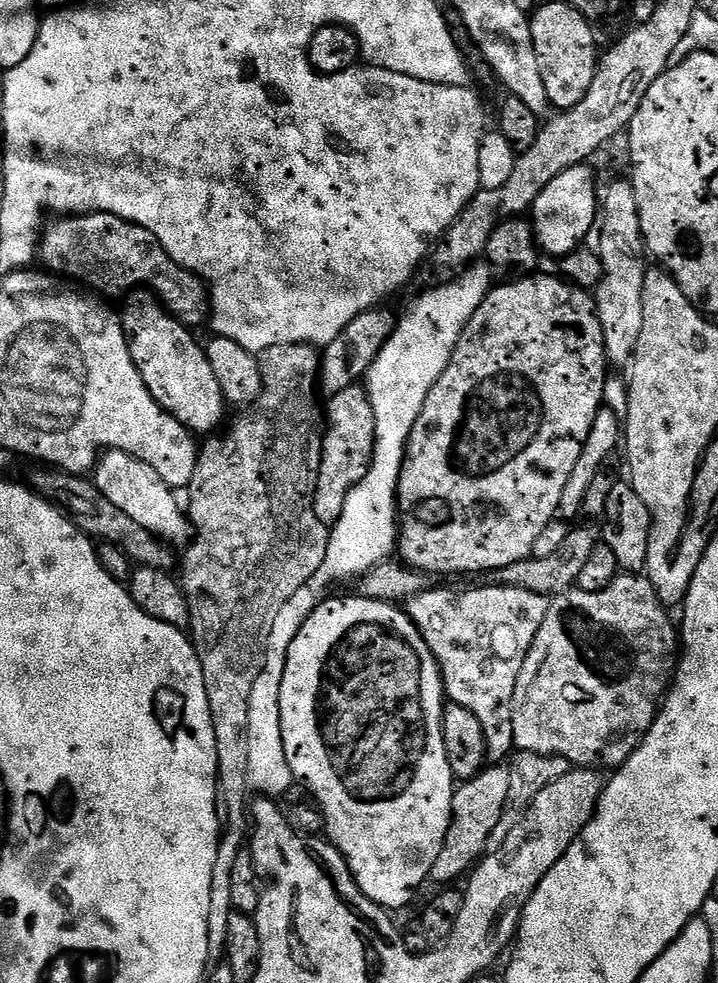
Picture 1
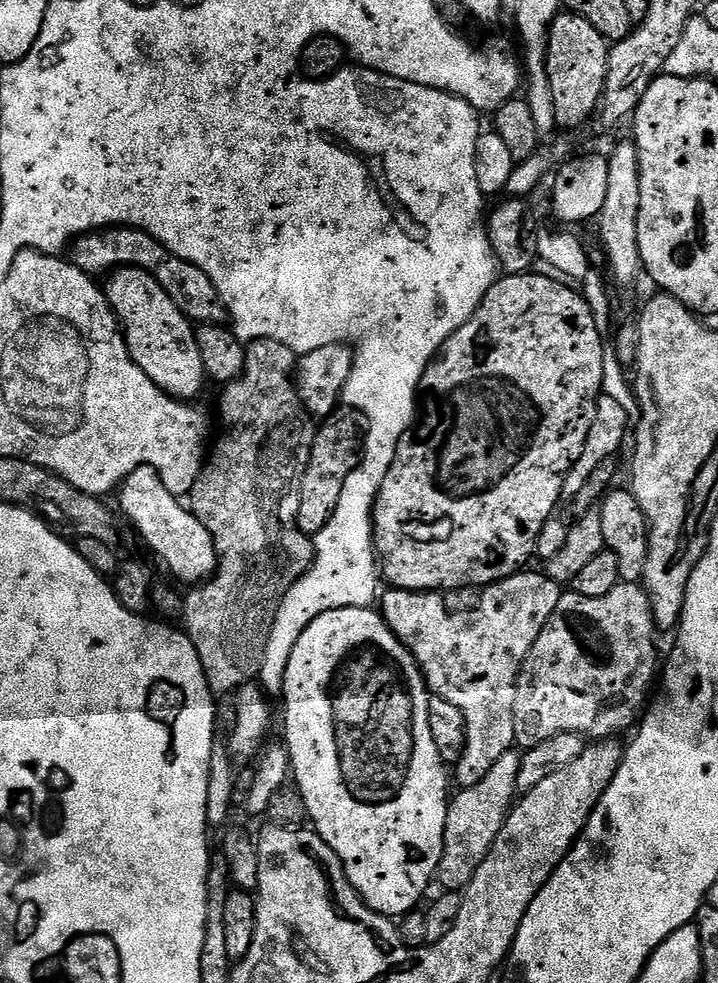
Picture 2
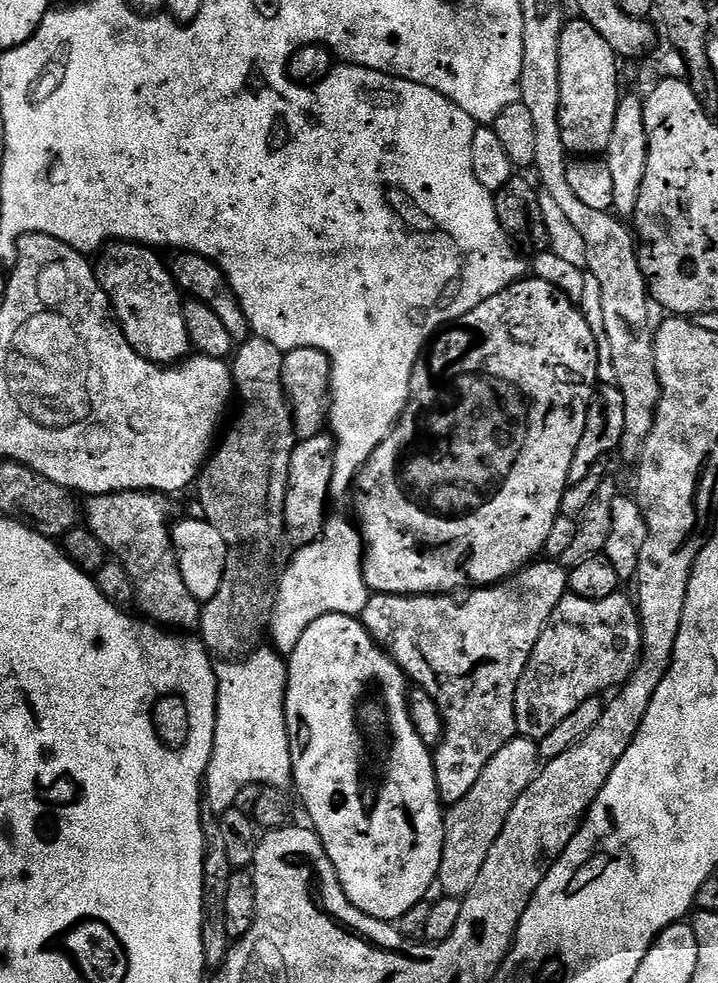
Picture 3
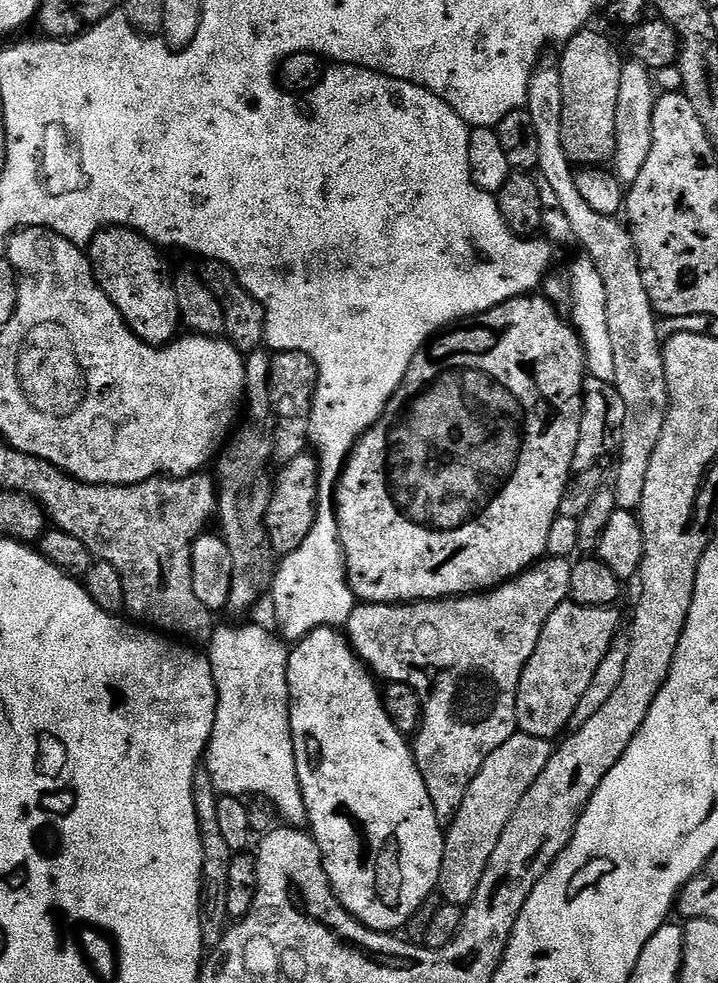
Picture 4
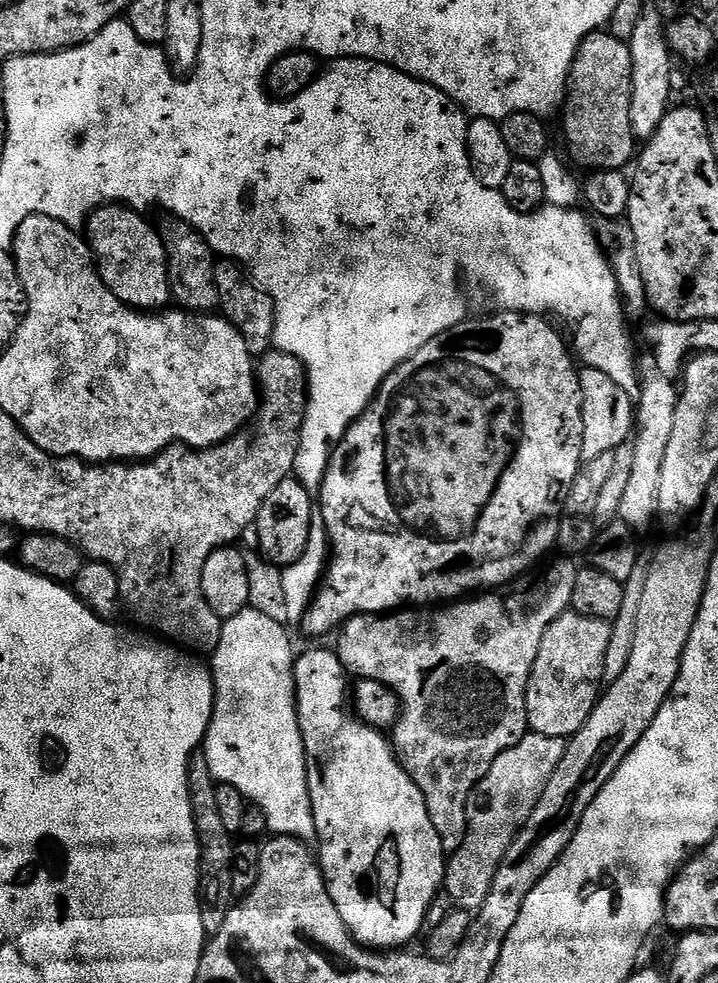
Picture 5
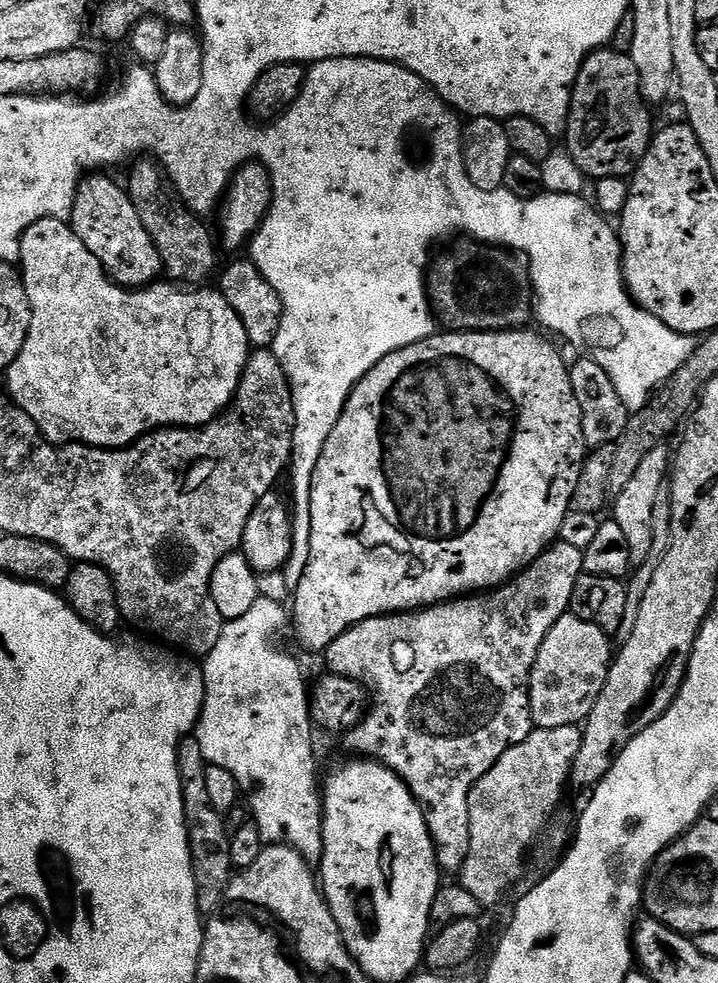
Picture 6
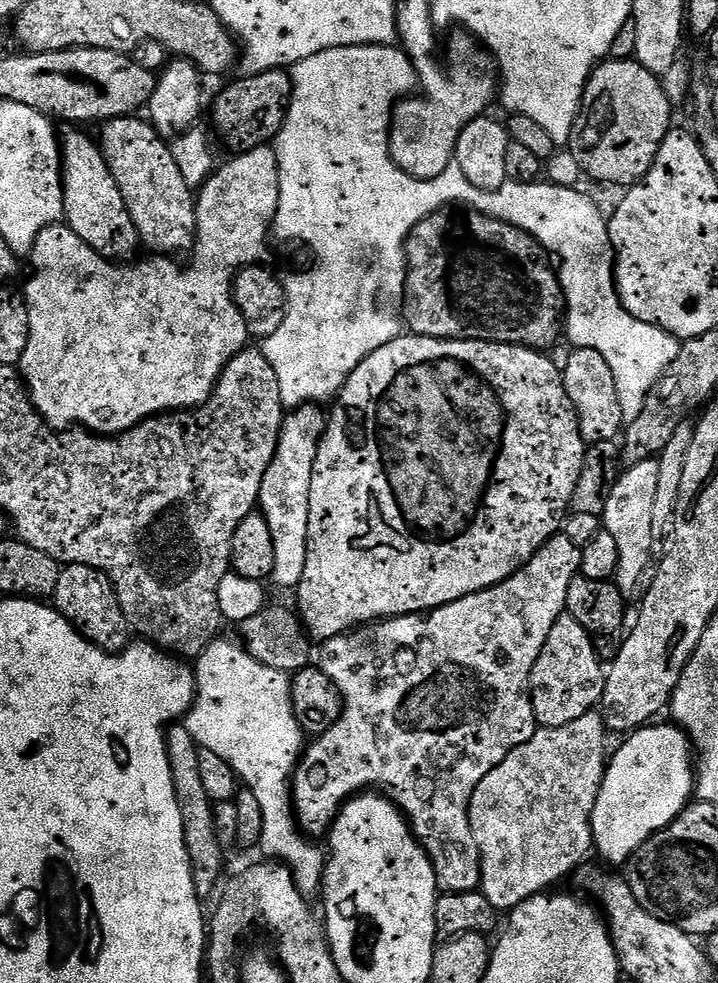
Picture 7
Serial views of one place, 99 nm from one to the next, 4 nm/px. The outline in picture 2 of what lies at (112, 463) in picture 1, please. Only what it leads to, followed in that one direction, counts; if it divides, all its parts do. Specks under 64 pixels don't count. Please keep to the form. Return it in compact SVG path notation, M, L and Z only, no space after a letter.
M143 464L135 468L118 489L119 511L132 519L145 542L160 555L160 560L187 586L195 586L208 579L216 571L218 553L214 538L206 526L192 513L191 507L184 508L181 501L160 481L153 468Z

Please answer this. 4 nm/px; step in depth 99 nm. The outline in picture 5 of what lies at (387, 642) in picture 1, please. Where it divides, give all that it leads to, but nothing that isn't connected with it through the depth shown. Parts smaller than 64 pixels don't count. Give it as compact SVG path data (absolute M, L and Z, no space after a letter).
M312 648L309 652L304 652L295 657L294 671L296 674L296 713L298 714L298 726L302 734L304 743L304 753L308 763L308 789L310 790L310 802L314 810L314 822L316 823L315 843L320 844L318 851L318 863L320 873L324 876L324 881L328 887L330 898L334 906L338 906L338 914L342 914L342 922L346 922L348 931L358 943L373 950L400 950L408 944L416 935L420 928L425 927L424 919L428 913L428 907L432 900L441 891L444 883L444 865L446 863L446 853L438 830L434 830L434 822L426 810L426 802L422 790L406 774L406 770L401 766L400 760L393 752L389 737L383 731L372 728L363 723L351 711L344 709L344 703L350 700L350 684L347 684L344 664L336 655L335 651L324 648Z

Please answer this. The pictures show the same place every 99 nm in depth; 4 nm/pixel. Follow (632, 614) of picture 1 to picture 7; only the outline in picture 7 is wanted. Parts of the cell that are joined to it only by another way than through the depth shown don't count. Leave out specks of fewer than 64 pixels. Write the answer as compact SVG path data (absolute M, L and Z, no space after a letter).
M567 614L560 616L546 637L546 646L542 646L542 654L538 654L532 671L532 709L537 725L542 728L566 726L593 711L603 701L605 675L605 661L596 653L582 622Z

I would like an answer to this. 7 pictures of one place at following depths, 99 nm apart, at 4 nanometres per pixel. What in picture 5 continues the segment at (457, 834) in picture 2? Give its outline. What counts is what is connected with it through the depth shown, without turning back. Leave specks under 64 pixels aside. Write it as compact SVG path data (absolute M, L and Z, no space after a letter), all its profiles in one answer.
M532 732L523 736L514 746L502 750L502 754L498 754L498 758L494 758L490 770L486 770L484 777L472 787L472 792L468 795L466 802L466 822L468 825L464 841L458 846L456 852L447 857L444 865L442 888L452 899L453 905L464 910L478 910L484 905L486 894L490 892L494 874L500 865L500 857L504 855L517 832L524 827L524 822L532 813L532 807L536 805L536 799L540 797L544 784L550 778L550 774L558 762L562 760L565 747L565 738L546 738L542 734Z

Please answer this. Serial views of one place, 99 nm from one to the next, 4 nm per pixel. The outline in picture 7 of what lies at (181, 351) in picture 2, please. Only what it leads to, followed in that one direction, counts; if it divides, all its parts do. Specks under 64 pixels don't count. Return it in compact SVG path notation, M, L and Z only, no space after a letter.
M68 130L59 141L60 163L64 182L64 220L68 227L93 248L99 256L113 262L124 262L137 255L136 247L142 241L126 202L122 202L122 190L114 182L114 174L106 166L99 143L87 136L84 130Z

